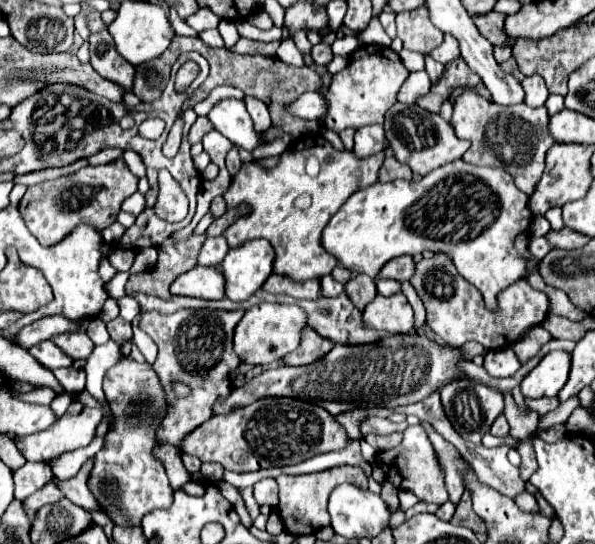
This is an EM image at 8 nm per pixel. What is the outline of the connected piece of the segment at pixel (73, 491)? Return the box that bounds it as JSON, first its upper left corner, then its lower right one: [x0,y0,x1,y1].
[53,457,105,513]

